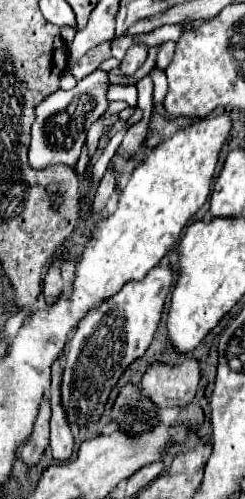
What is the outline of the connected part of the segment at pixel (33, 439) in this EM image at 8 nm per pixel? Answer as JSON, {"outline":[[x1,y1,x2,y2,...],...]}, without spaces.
{"outline":[[44,394,36,422,34,422,34,430,32,430,30,438,20,448,20,456,28,466,36,464,40,460,40,454,44,452,44,448,48,446,48,430,50,430,48,424,50,424,50,400]]}

